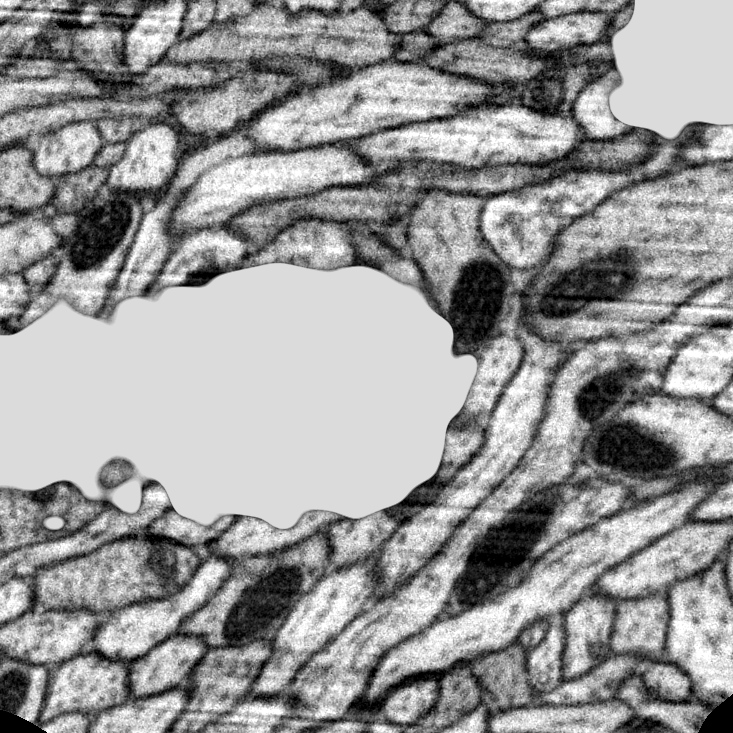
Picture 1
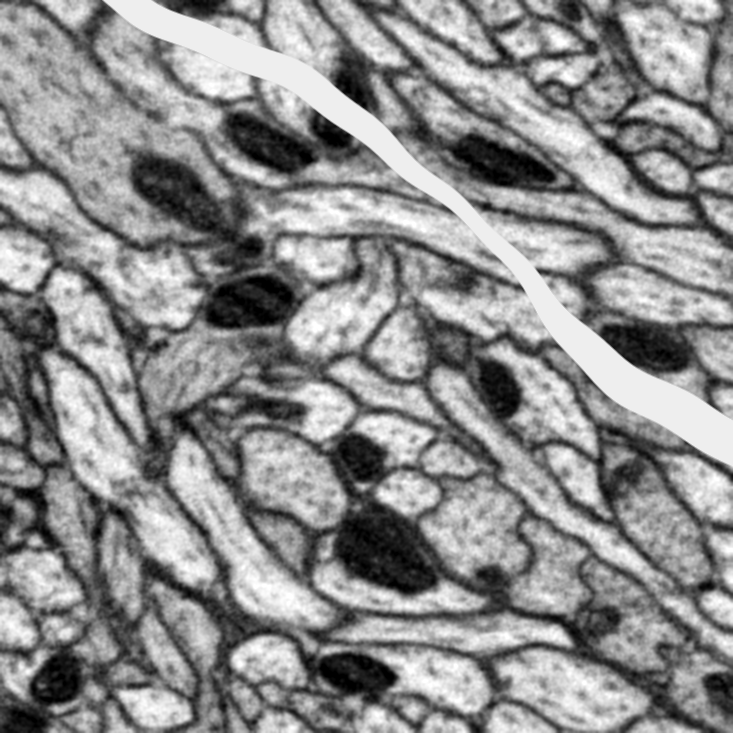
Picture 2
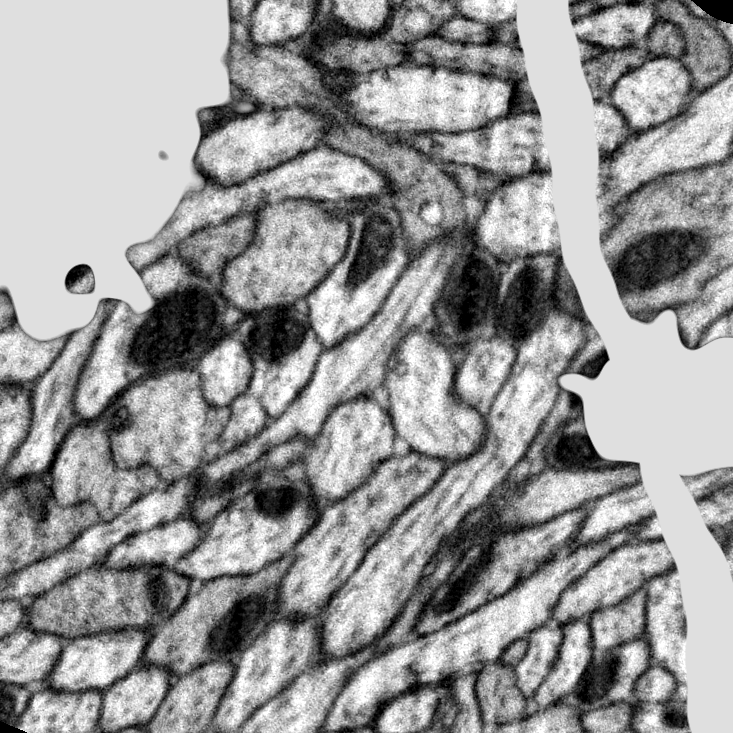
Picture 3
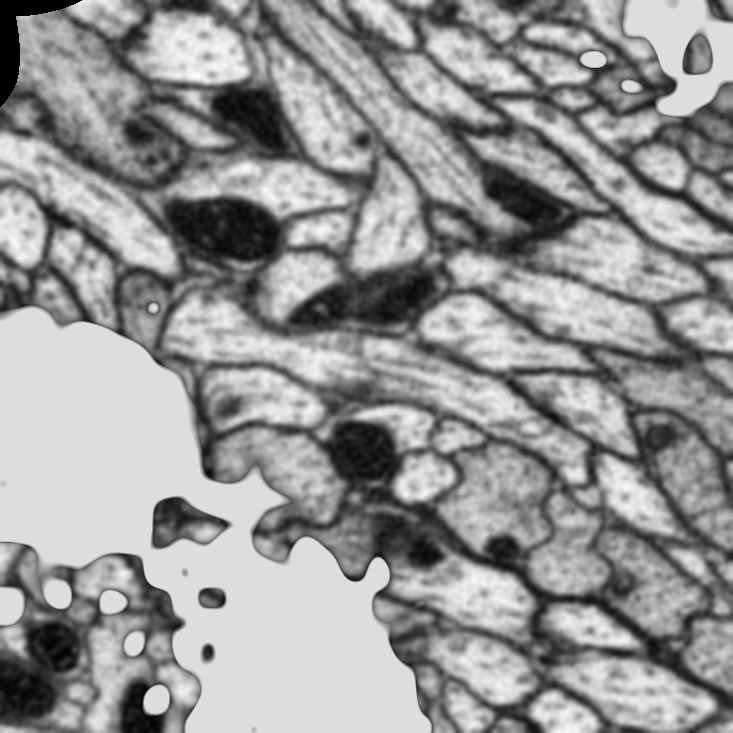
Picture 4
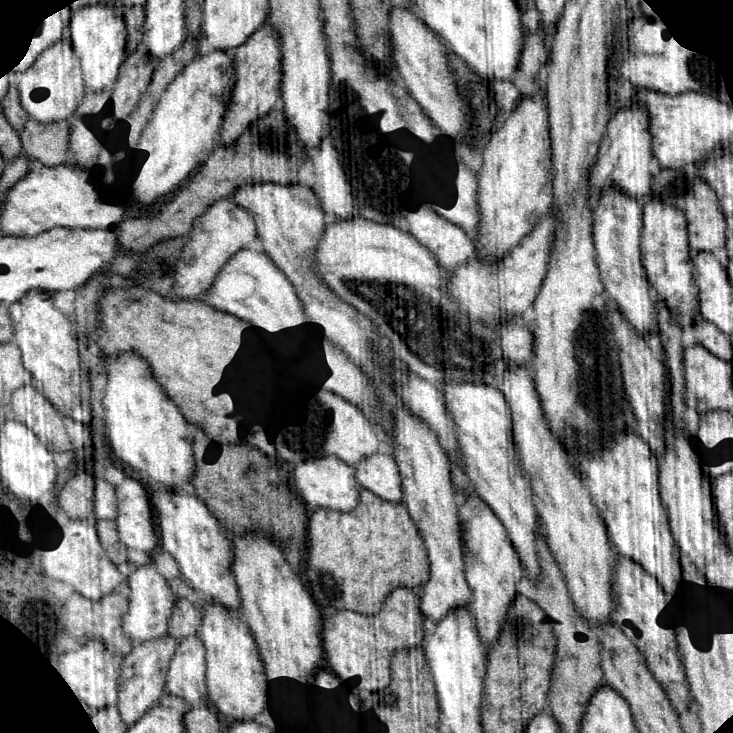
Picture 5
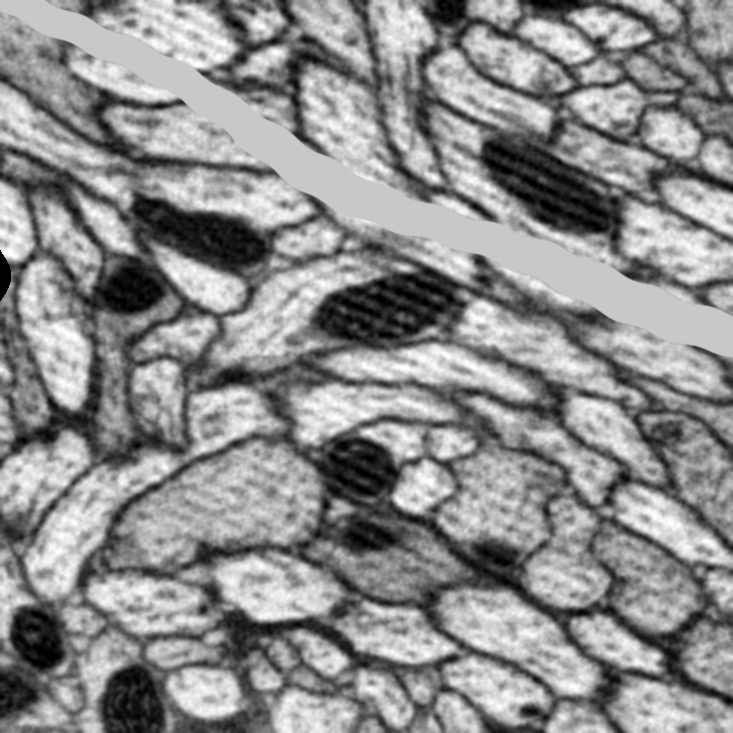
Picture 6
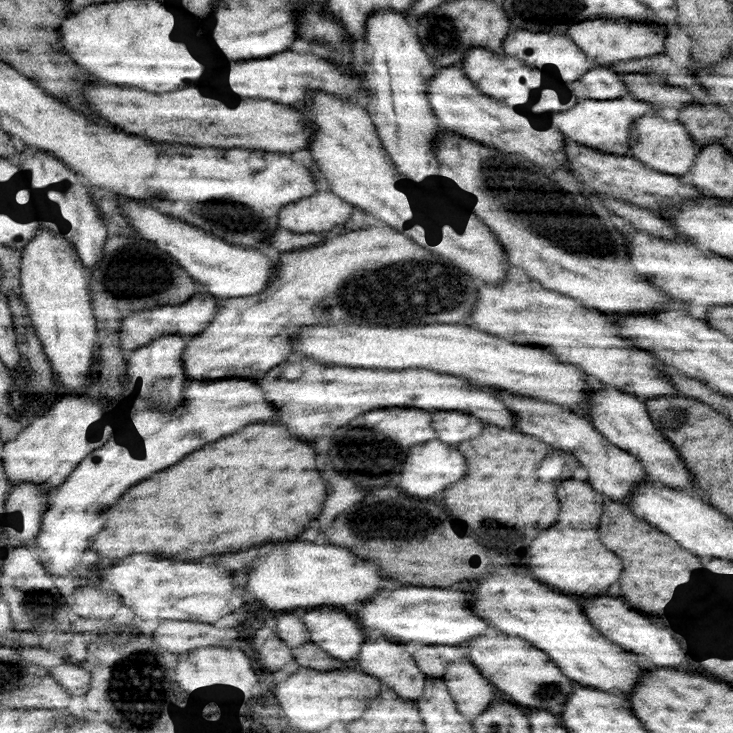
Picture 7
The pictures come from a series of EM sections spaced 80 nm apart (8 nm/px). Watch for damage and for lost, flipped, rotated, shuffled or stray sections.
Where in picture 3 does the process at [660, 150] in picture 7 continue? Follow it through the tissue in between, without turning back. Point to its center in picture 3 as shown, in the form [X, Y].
[410, 715]

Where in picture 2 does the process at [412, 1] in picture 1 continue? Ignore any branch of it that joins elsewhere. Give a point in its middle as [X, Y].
[12, 466]

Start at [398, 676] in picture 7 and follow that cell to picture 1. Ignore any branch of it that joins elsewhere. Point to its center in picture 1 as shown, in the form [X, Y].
[12, 247]

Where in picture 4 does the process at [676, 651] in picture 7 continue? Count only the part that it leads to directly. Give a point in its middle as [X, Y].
[586, 626]

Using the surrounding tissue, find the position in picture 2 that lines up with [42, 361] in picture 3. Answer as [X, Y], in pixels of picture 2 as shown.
[470, 663]

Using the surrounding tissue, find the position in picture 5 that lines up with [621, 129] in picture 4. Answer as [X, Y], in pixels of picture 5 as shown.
[714, 392]

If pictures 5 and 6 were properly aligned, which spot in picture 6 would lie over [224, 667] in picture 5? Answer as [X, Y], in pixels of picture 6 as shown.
[480, 696]

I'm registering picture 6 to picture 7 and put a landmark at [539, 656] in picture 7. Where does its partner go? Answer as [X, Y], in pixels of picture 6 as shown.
[530, 675]

